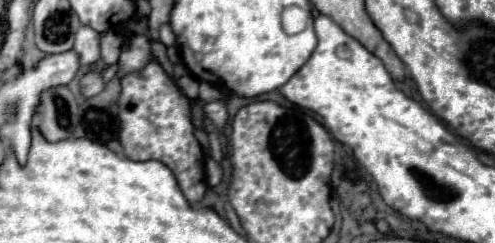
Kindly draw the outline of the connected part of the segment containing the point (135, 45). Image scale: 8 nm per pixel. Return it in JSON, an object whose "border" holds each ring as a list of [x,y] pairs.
{"border":[[[135,35],[127,41],[127,49],[121,51],[121,57],[119,57],[119,77],[123,77],[125,73],[131,73],[131,71],[137,71],[139,67],[147,65],[153,57],[151,57],[151,49],[149,49],[149,39],[145,35]]]}

